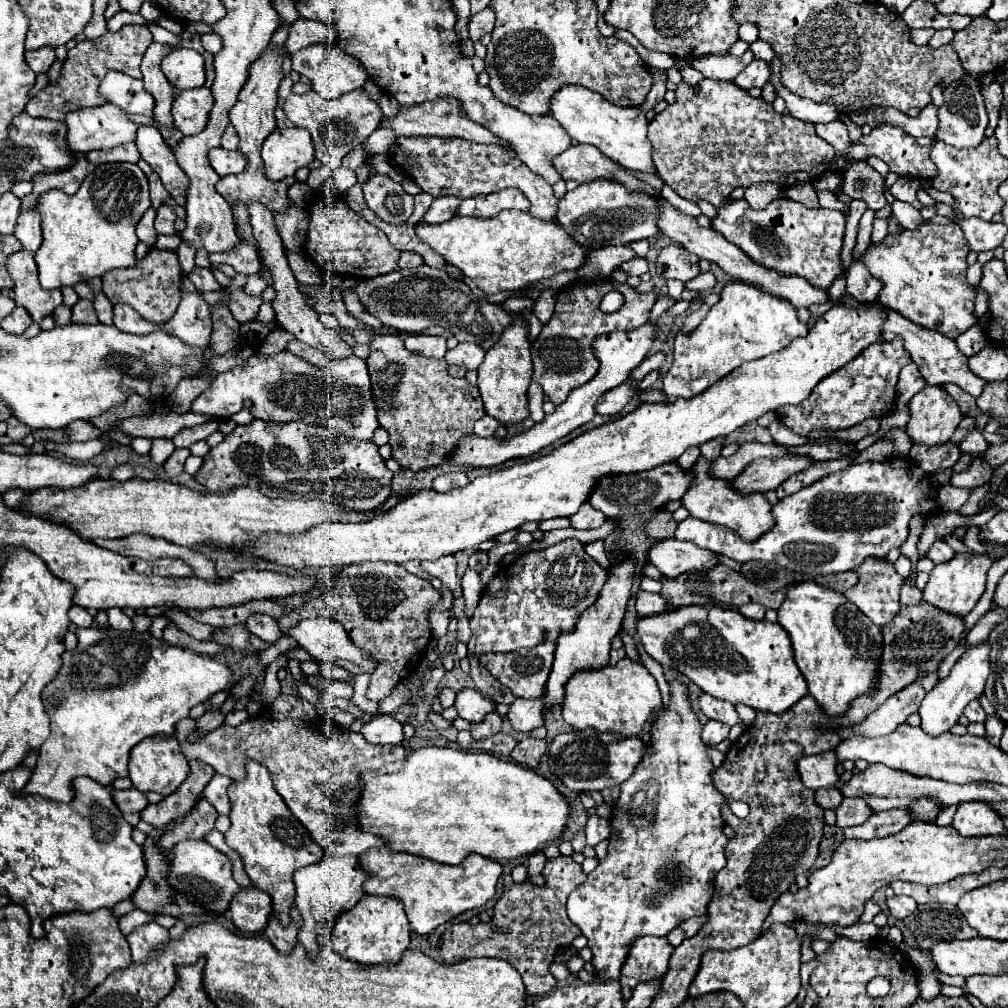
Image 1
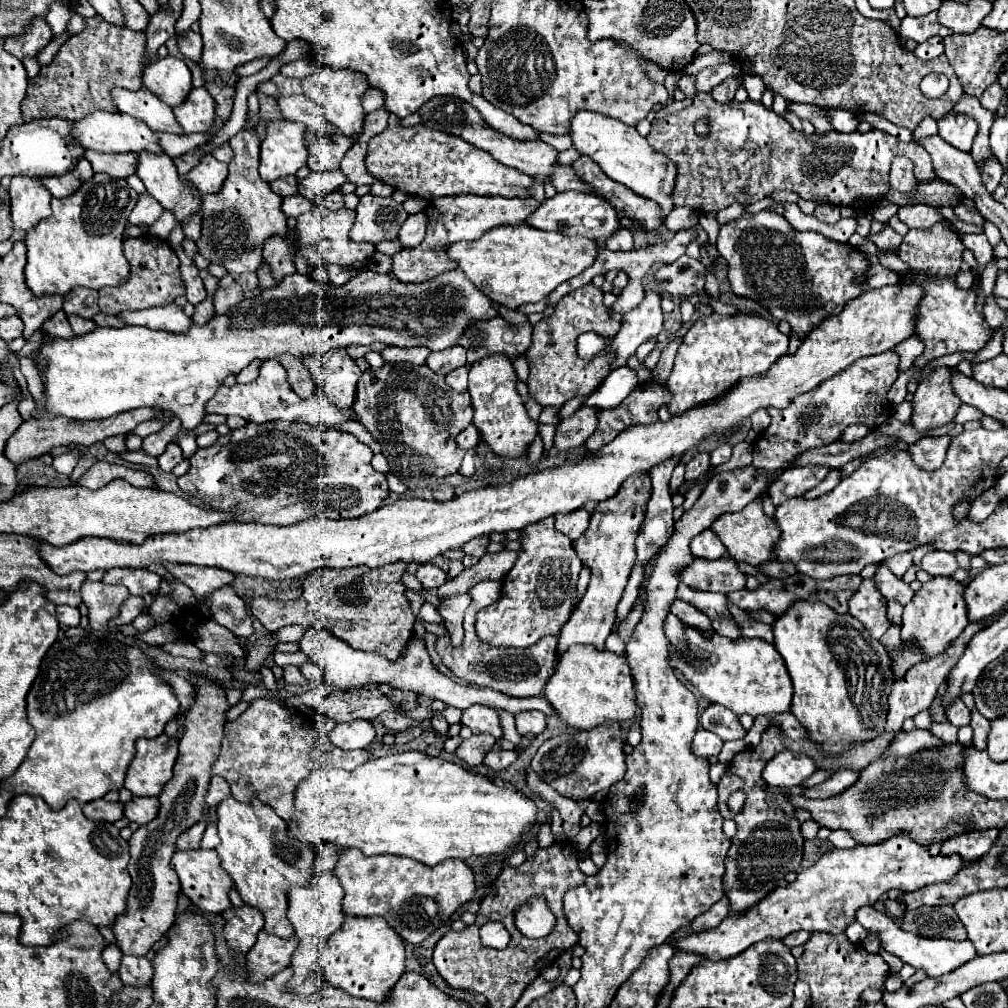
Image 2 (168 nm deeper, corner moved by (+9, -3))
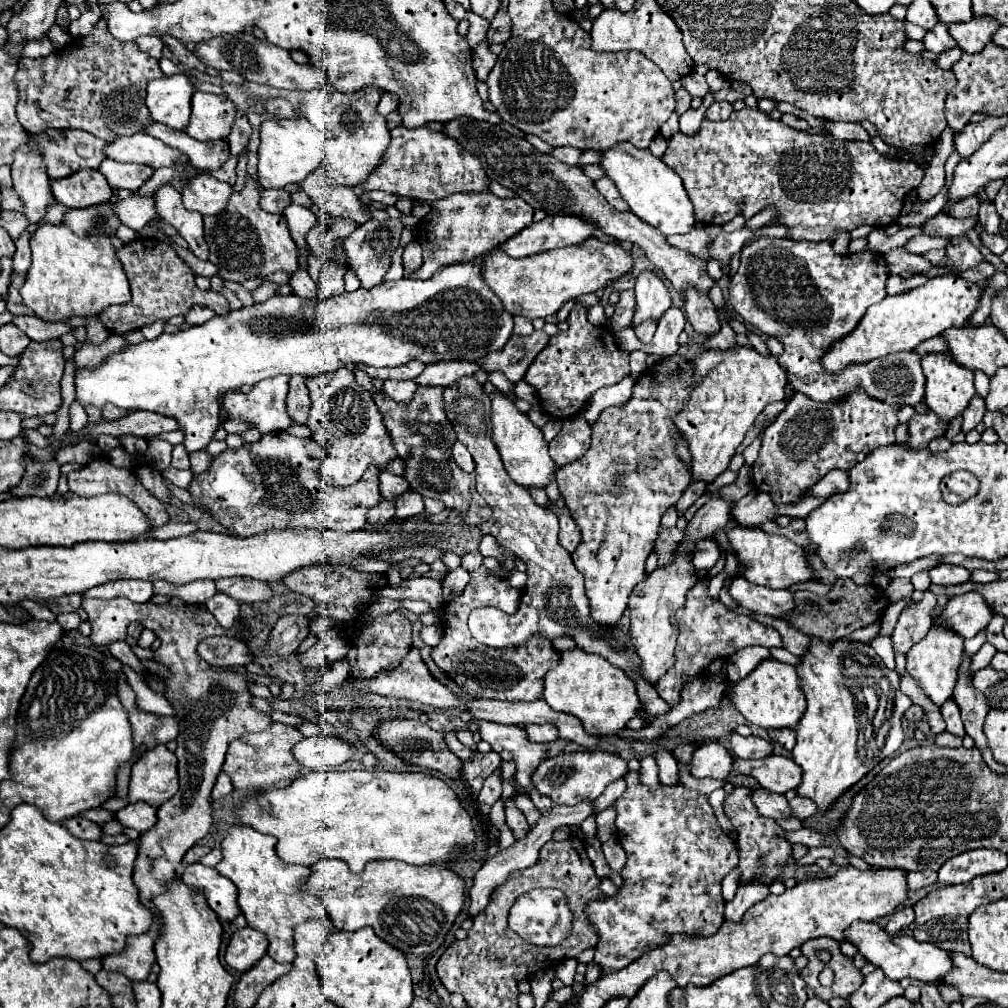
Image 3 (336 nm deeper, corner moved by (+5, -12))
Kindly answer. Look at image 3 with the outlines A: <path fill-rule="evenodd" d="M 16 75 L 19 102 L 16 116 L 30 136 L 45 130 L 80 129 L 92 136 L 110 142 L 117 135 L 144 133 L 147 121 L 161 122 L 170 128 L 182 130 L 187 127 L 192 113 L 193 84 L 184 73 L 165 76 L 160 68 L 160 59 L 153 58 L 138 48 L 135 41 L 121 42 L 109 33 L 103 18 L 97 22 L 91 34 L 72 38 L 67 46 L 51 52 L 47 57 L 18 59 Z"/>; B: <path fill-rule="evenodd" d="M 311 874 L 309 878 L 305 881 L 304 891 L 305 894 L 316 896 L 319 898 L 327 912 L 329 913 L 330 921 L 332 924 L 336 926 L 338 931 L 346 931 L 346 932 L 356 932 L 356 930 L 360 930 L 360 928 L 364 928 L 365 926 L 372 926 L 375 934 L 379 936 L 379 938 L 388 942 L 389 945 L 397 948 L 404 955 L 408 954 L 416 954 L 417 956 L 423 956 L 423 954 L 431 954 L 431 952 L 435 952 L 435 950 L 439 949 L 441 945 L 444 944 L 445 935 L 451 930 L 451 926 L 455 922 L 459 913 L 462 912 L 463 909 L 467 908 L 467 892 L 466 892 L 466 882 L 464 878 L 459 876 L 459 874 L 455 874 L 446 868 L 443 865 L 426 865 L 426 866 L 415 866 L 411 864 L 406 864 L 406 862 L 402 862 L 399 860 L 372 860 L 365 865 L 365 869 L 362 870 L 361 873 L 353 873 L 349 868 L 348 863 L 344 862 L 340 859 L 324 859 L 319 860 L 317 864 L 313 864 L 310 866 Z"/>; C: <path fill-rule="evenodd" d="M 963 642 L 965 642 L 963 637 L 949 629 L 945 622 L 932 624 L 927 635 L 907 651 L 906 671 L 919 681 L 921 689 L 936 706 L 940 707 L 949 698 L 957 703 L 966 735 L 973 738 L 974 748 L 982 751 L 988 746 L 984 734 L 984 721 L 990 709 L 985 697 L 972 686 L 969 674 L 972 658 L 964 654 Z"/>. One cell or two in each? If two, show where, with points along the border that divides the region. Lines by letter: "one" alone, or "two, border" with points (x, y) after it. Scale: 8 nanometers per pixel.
A: two, border (163, 77), (152, 79), (145, 88), (146, 108), (151, 118)
B: one
C: two, border (964, 654), (957, 672), (952, 697)

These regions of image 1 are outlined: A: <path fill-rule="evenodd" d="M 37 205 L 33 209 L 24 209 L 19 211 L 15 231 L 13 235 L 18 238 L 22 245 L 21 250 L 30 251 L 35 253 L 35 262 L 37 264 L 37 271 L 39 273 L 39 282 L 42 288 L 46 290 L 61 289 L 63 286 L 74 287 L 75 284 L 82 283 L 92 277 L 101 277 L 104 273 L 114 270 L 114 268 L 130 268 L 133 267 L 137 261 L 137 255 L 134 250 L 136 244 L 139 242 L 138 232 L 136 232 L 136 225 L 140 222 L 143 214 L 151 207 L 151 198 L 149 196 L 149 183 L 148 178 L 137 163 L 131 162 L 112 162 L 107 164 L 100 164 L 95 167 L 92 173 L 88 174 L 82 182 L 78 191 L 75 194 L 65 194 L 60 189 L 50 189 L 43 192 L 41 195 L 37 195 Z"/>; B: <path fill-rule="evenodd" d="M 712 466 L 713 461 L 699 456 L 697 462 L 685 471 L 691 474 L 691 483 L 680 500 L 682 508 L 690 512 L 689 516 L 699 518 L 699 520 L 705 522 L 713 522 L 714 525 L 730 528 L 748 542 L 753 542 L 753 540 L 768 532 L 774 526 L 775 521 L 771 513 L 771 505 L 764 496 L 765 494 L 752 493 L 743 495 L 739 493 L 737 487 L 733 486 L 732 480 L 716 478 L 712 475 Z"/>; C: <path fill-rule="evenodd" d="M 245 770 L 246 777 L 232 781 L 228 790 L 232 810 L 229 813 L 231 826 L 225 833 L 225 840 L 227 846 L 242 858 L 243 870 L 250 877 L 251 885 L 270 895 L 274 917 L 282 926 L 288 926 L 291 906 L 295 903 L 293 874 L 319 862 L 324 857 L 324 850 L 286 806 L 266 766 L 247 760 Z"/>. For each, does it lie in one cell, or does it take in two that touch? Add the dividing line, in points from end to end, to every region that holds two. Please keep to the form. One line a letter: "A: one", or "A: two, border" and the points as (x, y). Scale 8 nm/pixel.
A: two, border (35, 206), (42, 232), (42, 241), (35, 253)
B: one
C: one

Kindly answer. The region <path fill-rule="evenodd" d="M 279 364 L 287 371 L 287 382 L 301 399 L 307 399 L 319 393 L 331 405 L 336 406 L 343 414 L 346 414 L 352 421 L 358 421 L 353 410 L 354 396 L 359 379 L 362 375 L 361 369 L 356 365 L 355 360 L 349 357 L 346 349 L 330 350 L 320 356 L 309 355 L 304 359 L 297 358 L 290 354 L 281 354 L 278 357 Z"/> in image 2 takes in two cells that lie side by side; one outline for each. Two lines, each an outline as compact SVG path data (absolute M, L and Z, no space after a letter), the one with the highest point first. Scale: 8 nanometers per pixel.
M346 349L330 350L320 356L309 355L302 362L311 372L316 393L336 406L349 419L358 421L353 404L362 372Z
M281 354L278 360L287 371L287 382L293 392L301 399L312 397L316 392L315 382L309 369L303 365L302 359L290 354Z

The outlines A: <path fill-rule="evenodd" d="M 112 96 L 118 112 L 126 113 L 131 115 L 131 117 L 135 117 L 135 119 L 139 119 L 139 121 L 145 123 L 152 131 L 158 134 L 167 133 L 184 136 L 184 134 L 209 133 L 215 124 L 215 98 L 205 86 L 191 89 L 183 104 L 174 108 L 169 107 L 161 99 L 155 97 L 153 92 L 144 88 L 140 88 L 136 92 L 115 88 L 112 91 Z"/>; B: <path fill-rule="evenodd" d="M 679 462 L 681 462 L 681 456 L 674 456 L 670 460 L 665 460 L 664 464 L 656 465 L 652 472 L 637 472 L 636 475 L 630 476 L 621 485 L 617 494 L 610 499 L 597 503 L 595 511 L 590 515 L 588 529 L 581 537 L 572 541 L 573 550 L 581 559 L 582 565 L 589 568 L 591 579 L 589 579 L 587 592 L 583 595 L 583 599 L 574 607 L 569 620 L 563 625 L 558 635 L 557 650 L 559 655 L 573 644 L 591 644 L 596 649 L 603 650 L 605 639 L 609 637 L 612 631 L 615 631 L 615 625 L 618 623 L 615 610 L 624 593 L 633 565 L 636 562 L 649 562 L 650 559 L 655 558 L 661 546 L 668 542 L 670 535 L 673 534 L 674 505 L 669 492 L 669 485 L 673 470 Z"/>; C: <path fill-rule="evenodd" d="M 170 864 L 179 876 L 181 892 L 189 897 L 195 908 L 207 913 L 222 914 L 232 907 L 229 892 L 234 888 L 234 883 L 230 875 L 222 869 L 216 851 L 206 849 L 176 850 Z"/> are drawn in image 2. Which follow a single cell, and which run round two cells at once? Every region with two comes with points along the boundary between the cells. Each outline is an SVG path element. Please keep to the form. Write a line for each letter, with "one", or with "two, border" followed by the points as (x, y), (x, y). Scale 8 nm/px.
A: two, border (172, 108), (176, 123), (184, 133)
B: two, border (650, 472), (650, 497), (646, 503), (644, 518), (635, 540), (637, 561)
C: one

